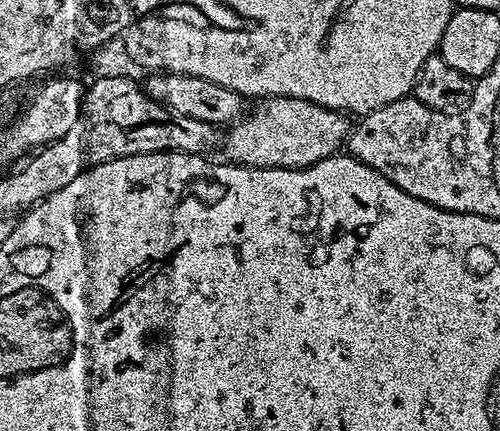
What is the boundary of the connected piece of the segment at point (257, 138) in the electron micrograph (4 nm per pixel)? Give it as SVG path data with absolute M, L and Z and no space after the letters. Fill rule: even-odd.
M267 96L255 104L258 105L255 108L253 105L241 119L229 125L227 132L230 133L224 136L225 159L235 164L245 164L248 168L311 168L316 162L335 155L341 149L338 147L347 143L352 131L351 121L346 121L349 120L347 113L325 108L316 102L287 96Z

